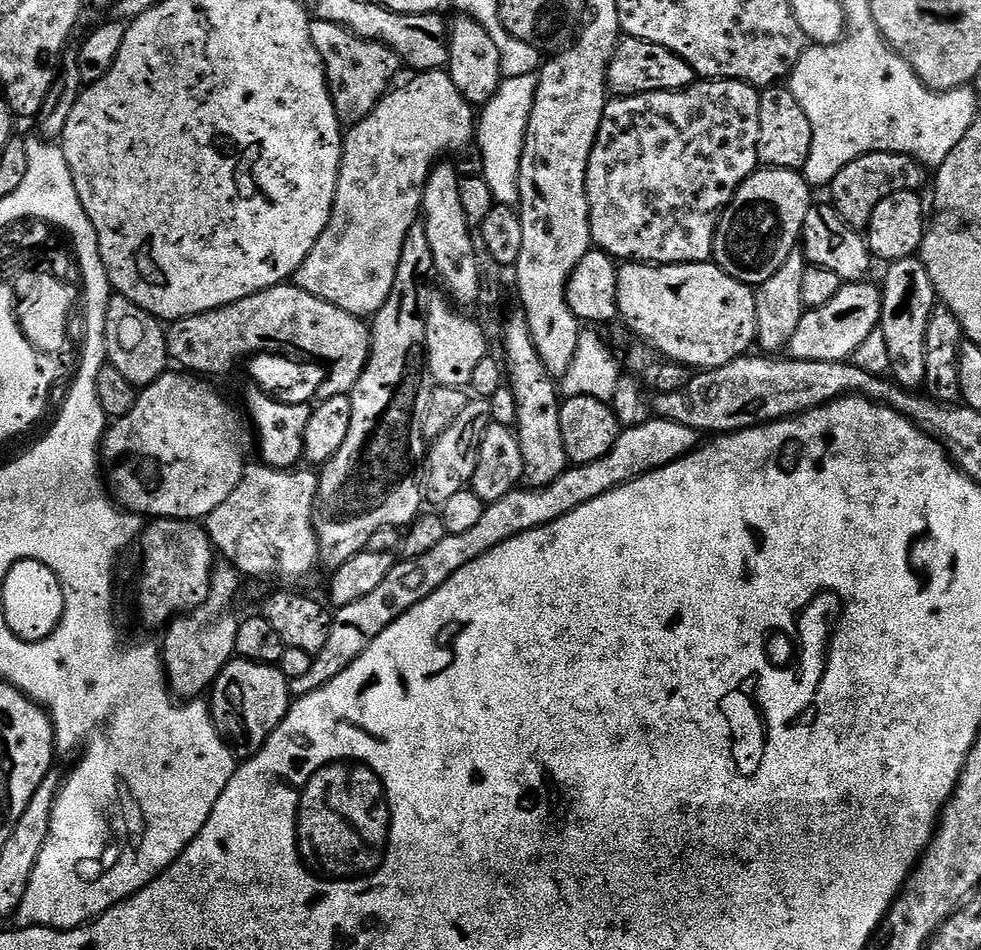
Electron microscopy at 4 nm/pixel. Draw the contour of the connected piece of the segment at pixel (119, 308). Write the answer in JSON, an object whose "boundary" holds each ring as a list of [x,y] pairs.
{"boundary":[[[116,294],[109,299],[106,318],[104,319],[102,347],[107,363],[112,364],[114,370],[118,370],[118,374],[122,374],[122,378],[126,378],[126,382],[133,384],[137,390],[147,388],[158,377],[169,371],[170,361],[168,359],[168,351],[166,350],[165,325],[157,317],[150,315],[146,310],[142,310],[134,302],[130,302],[130,298],[125,296]]]}

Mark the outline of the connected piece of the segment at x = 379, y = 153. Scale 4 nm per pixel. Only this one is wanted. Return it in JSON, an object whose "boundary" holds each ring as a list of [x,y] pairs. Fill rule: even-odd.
{"boundary":[[[447,71],[417,72],[411,78],[413,80],[406,81],[401,88],[393,87],[385,92],[383,98],[377,102],[374,110],[365,120],[351,125],[344,132],[344,153],[340,159],[338,186],[334,194],[330,222],[326,222],[326,230],[322,230],[318,242],[314,242],[314,250],[310,250],[310,254],[306,254],[306,262],[302,262],[302,266],[296,271],[294,277],[295,284],[302,290],[306,290],[306,294],[314,294],[314,298],[322,298],[322,302],[330,302],[330,306],[338,306],[338,310],[346,310],[346,314],[354,314],[361,318],[375,316],[378,310],[382,310],[382,306],[386,306],[386,298],[390,298],[390,290],[394,290],[394,274],[398,274],[398,258],[402,258],[402,246],[406,242],[408,231],[417,227],[418,217],[421,215],[420,203],[424,197],[424,187],[428,175],[441,158],[447,157],[444,155],[448,151],[456,152],[459,148],[466,147],[467,144],[469,147],[476,134],[477,109],[469,104],[466,98],[462,98],[458,86],[454,86]]]}

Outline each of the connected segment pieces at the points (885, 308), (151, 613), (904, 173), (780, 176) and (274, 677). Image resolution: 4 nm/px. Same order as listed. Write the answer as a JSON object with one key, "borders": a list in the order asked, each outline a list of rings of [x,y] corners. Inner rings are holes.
{"borders":[[[[917,258],[893,261],[880,282],[880,323],[878,329],[884,334],[890,362],[889,373],[891,379],[904,391],[917,391],[921,389],[925,380],[925,334],[929,318],[936,308],[936,291],[930,282],[928,273],[923,263]]],[[[156,518],[143,529],[140,548],[140,612],[152,628],[163,629],[178,614],[191,614],[208,602],[212,589],[212,539],[191,520]]],[[[871,152],[850,162],[850,166],[846,166],[833,178],[830,185],[830,207],[851,228],[867,229],[870,214],[874,214],[874,206],[878,206],[882,198],[899,192],[920,190],[924,184],[924,175],[925,169],[913,156],[903,156],[897,152]]],[[[761,167],[759,170],[753,172],[750,178],[746,178],[746,182],[742,182],[742,186],[734,194],[732,201],[725,206],[723,212],[720,214],[720,219],[716,222],[716,237],[714,238],[714,246],[712,247],[712,260],[723,272],[730,274],[730,278],[734,278],[738,282],[749,286],[759,286],[762,282],[766,282],[766,278],[772,277],[777,272],[778,266],[782,266],[782,262],[786,262],[786,258],[790,258],[790,254],[797,251],[798,245],[801,243],[800,231],[804,228],[806,214],[808,213],[808,209],[813,207],[814,204],[812,196],[814,196],[813,189],[809,188],[799,171],[790,168]]],[[[233,658],[222,670],[210,689],[212,720],[220,732],[220,739],[228,745],[237,761],[256,756],[286,718],[290,707],[289,680],[279,667]]]]}

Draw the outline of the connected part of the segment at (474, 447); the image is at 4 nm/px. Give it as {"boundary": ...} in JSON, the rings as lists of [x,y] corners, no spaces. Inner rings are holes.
{"boundary":[[[469,399],[468,404],[450,422],[450,426],[438,439],[427,445],[426,455],[422,465],[422,492],[432,506],[439,506],[446,502],[458,490],[469,487],[472,483],[472,475],[478,466],[478,450],[482,446],[482,434],[486,434],[489,424],[492,423],[490,414],[490,399]]]}

